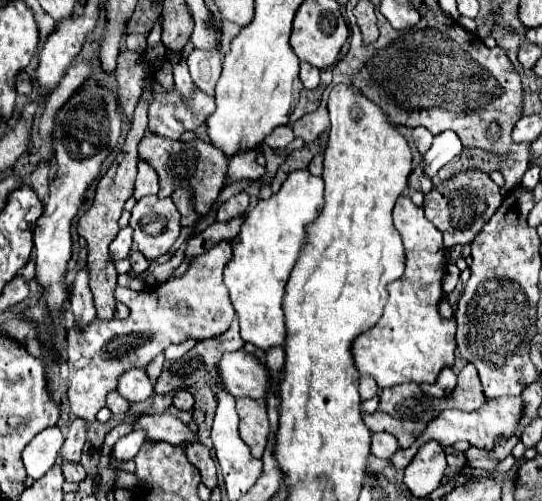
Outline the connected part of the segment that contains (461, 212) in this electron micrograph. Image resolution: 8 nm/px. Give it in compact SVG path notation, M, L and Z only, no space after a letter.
M470 167L466 171L452 175L442 185L434 187L424 197L422 209L424 209L426 219L444 233L444 247L450 249L454 245L472 243L472 239L480 233L480 229L496 213L496 209L502 205L502 201L504 201L504 197L500 195L500 187L486 173Z

